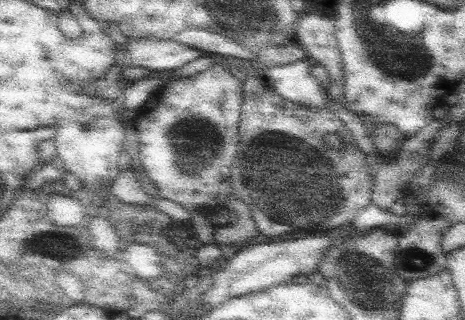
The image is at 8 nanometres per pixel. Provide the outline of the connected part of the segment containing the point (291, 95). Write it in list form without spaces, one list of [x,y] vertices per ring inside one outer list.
[[[310,59],[265,68],[275,90],[287,100],[310,110],[327,107],[327,88],[313,76]]]

